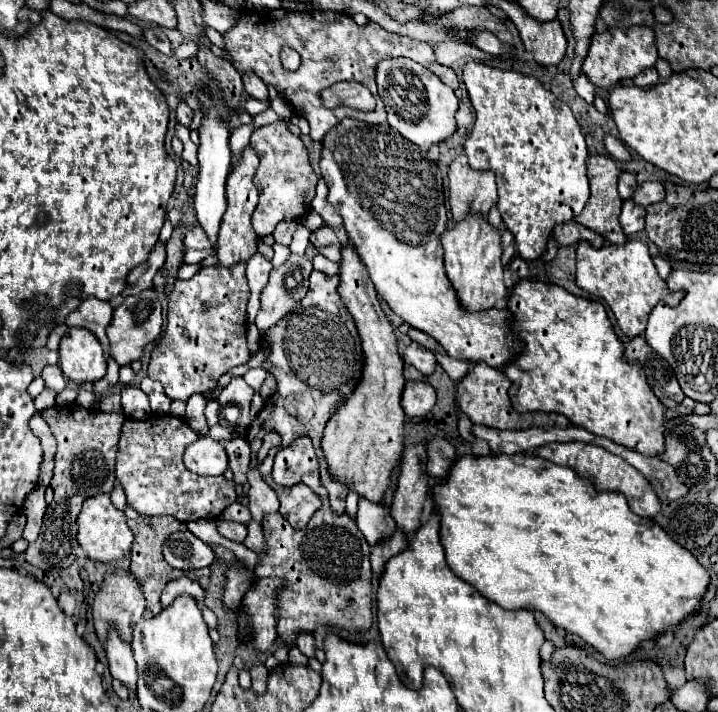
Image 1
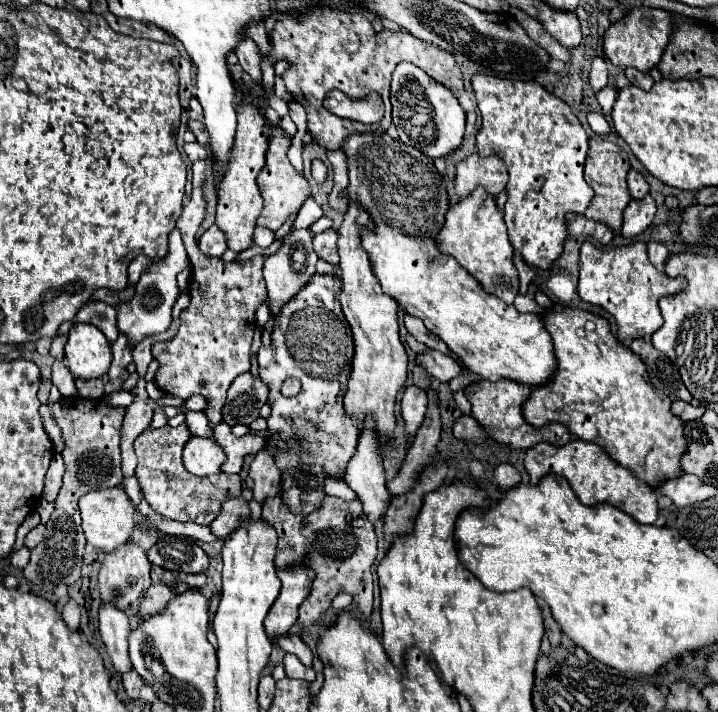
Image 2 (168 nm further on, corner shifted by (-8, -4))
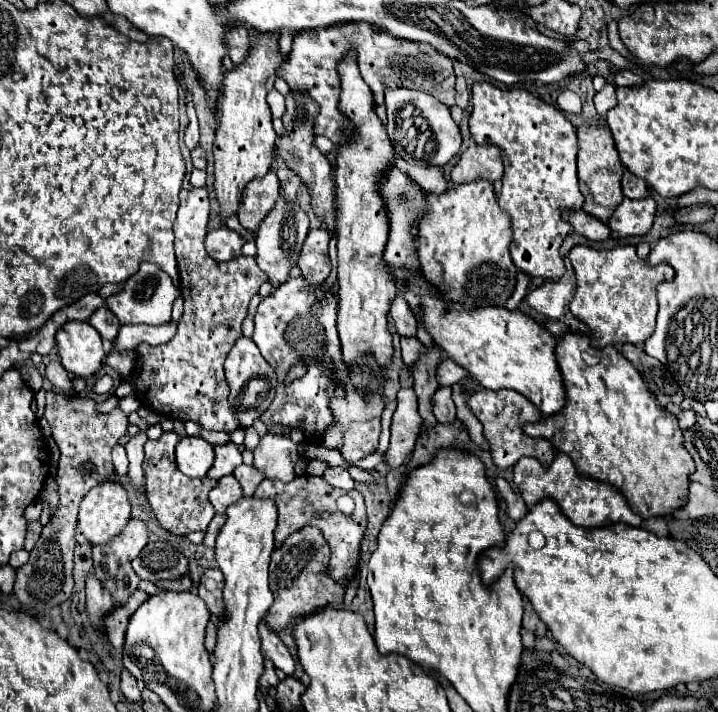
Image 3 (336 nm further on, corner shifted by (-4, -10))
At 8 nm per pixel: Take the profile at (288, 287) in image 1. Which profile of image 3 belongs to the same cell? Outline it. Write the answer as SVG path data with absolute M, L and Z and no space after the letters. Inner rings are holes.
M279 196L279 202L275 204L275 210L271 216L267 216L257 230L257 264L259 268L269 276L269 282L273 288L277 288L281 282L289 280L289 272L293 266L297 266L301 246L305 242L305 236L309 232L309 218L307 214L297 206L297 202L287 202L285 196Z

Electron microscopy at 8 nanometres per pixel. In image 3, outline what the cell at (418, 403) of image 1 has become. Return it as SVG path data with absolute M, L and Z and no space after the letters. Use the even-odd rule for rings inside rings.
M401 388L397 394L397 410L391 424L391 446L385 452L385 460L391 468L401 466L411 456L419 428L421 418L417 412L417 396L413 390Z

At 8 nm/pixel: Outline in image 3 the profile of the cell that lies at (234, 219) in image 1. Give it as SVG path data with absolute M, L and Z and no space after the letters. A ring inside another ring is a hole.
M255 32L255 46L251 46L251 54L247 56L247 62L243 66L235 66L231 72L225 74L223 80L223 98L219 104L221 120L215 134L215 194L219 202L219 218L221 224L229 216L239 214L241 194L255 176L267 174L273 162L273 150L275 150L275 130L271 124L271 110L267 104L267 94L273 88L275 82L275 70L279 68L279 62L283 56L277 48L279 34L259 34Z

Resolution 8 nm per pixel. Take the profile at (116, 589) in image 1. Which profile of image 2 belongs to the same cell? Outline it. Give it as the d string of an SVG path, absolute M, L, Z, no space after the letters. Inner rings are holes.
M135 542L123 544L123 548L115 548L115 552L107 552L101 570L99 570L99 590L101 590L101 600L115 604L119 610L123 610L133 622L137 622L137 610L139 610L139 598L143 596L143 590L151 586L149 578L151 564L145 556L145 550L139 548Z

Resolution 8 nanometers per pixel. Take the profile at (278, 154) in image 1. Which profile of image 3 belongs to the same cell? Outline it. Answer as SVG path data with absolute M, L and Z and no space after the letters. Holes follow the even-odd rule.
M267 172L265 176L251 180L245 186L241 198L239 208L241 226L257 232L263 218L273 210L277 198L279 198L279 178L275 172Z

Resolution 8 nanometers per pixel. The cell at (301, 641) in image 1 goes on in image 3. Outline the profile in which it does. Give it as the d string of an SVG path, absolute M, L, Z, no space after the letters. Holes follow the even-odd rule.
M265 622L259 624L259 632L261 632L261 652L263 652L263 656L269 658L275 664L275 668L283 670L285 674L293 674L297 662L291 656L289 648L281 642L281 638L275 632L271 632L265 626Z

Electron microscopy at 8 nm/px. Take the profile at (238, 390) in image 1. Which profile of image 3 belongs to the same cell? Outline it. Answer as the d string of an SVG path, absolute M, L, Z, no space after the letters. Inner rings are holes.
M245 336L239 338L235 342L235 346L231 348L227 362L225 362L225 374L227 374L227 382L231 386L231 394L229 394L231 408L235 410L239 424L243 428L247 428L253 424L255 418L259 418L269 408L269 404L275 396L277 376L271 370L271 366L267 364L267 360L261 358L261 352L257 350L255 342L251 342L251 338L245 338Z

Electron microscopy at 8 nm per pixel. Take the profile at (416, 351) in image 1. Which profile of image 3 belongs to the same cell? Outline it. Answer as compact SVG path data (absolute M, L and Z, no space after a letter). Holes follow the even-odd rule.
M445 358L437 368L437 382L439 382L439 386L453 386L453 384L461 382L467 374L469 372L465 368L461 368L453 360Z

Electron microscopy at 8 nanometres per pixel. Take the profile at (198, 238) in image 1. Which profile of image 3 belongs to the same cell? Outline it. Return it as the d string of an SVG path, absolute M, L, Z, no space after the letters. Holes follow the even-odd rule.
M221 226L219 230L209 232L205 238L207 254L219 262L227 262L227 260L237 258L241 254L243 244L245 244L245 240L227 226Z

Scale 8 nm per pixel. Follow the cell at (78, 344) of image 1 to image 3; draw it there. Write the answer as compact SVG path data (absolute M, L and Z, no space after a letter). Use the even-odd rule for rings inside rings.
M67 322L57 334L57 350L65 370L79 378L97 374L105 360L101 336L87 322Z

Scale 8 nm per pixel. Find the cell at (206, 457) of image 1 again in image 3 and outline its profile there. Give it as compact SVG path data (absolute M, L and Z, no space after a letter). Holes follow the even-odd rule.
M185 436L177 444L177 468L189 478L205 478L213 466L213 446L203 438Z

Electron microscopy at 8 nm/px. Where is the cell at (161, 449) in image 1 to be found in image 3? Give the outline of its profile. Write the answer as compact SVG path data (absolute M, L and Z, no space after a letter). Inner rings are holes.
M163 432L159 440L147 440L145 444L145 460L143 460L143 472L145 472L145 488L147 488L147 500L153 508L155 518L159 524L169 530L171 534L189 534L189 532L205 532L207 524L211 522L215 508L211 506L207 494L215 488L215 480L211 478L187 478L177 470L175 464L175 446L179 442L179 436L175 432Z

